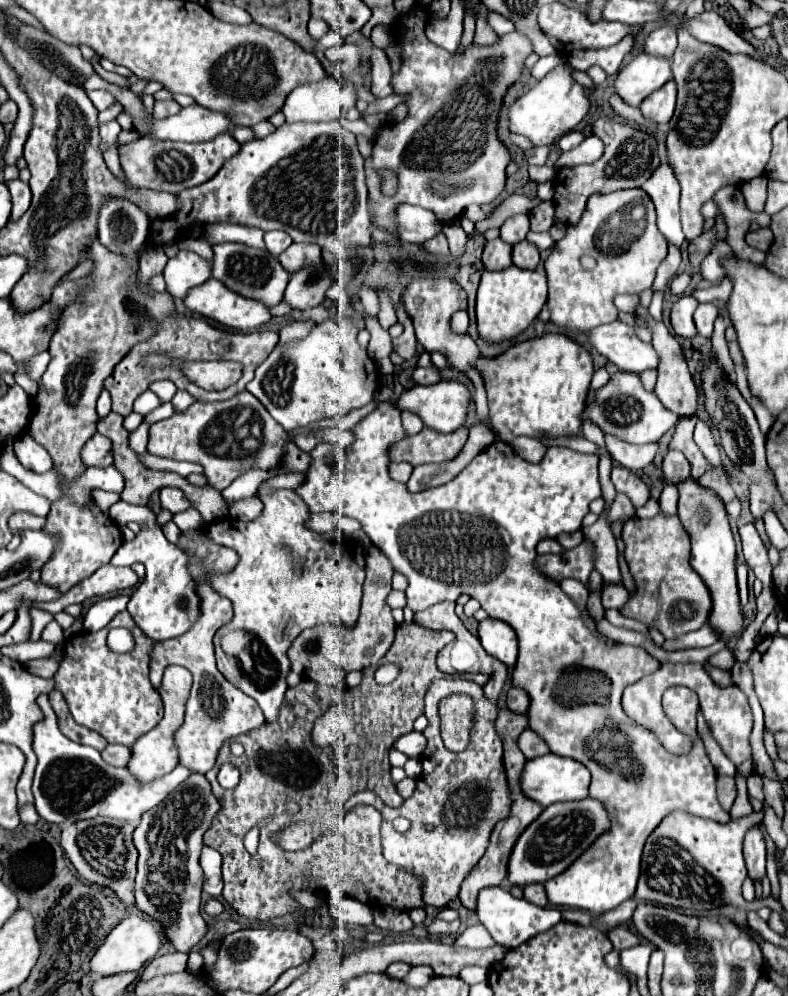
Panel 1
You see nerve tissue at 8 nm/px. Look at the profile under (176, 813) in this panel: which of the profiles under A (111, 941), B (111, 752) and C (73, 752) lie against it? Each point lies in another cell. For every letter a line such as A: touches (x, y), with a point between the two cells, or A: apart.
A: touches (159, 922)
B: apart
C: touches (165, 797)

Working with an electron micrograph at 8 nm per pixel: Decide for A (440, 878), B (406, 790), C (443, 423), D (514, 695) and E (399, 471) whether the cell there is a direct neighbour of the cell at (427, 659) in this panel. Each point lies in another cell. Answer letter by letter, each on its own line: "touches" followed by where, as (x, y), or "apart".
A: touches (384, 801)
B: touches (397, 792)
C: apart
D: apart
E: apart

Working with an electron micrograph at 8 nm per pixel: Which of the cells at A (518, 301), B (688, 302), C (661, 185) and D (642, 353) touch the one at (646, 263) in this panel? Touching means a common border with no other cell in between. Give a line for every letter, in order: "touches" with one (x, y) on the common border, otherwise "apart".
A: touches (547, 287)
B: apart
C: touches (656, 216)
D: touches (601, 324)

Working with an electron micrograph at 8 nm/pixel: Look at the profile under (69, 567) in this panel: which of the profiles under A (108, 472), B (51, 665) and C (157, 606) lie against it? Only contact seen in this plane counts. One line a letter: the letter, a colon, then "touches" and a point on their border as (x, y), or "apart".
A: touches (86, 501)
B: apart
C: touches (113, 519)

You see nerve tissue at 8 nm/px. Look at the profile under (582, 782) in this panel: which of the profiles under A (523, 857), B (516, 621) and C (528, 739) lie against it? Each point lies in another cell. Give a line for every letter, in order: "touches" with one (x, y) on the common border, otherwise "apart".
A: touches (566, 801)
B: touches (577, 761)
C: touches (538, 757)

